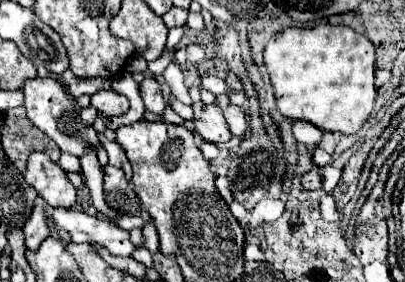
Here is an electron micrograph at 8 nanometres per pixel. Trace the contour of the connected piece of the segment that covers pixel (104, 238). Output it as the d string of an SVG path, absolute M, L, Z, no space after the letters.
M54 210L54 222L70 234L72 242L94 242L104 246L114 256L132 256L136 250L130 242L130 232L114 226L104 216L90 216L82 210Z

